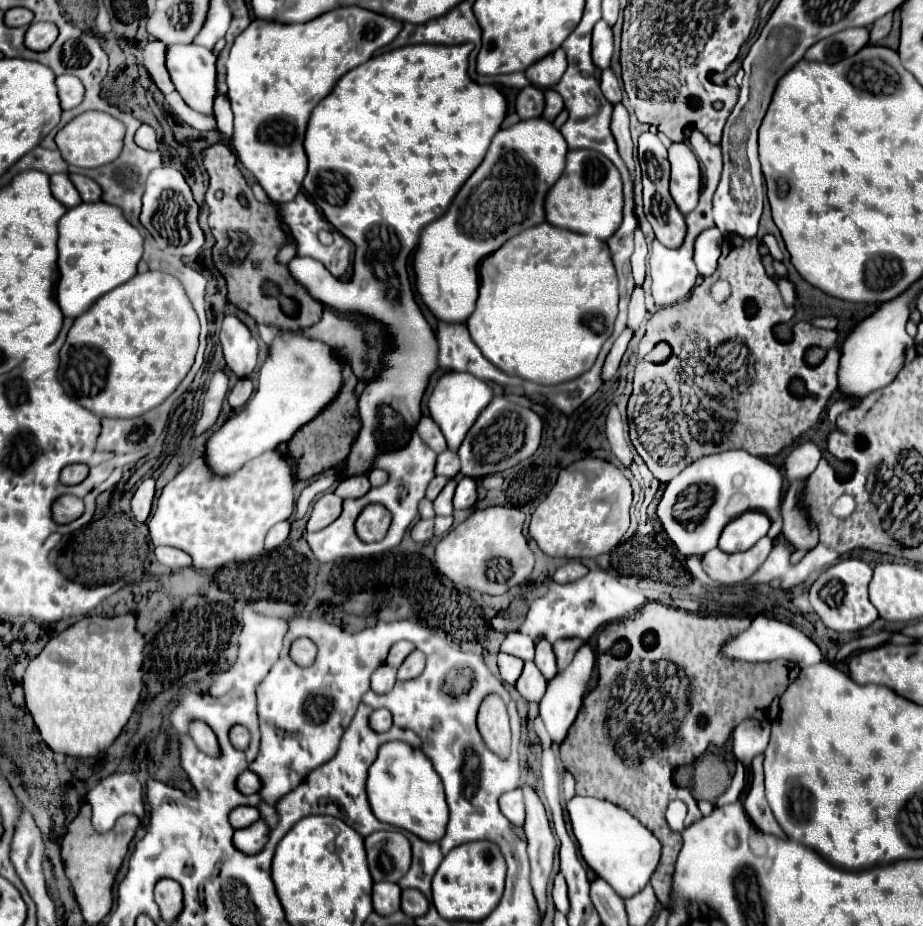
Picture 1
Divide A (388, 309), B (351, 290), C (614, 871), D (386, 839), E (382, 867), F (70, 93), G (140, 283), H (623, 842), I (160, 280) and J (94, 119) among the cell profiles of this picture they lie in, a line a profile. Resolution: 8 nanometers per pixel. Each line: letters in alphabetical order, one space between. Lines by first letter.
A B
C H
D E
F
G I
J

